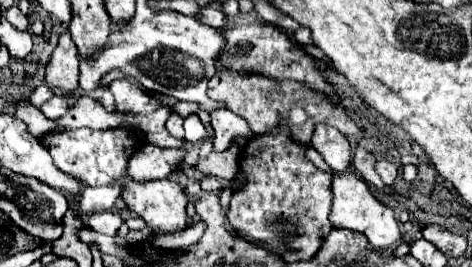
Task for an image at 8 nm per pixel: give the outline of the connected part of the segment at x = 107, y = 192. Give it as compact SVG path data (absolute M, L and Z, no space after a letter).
M112 184L110 188L84 188L78 210L82 214L96 214L110 210L118 198L118 192L120 192L120 184Z

